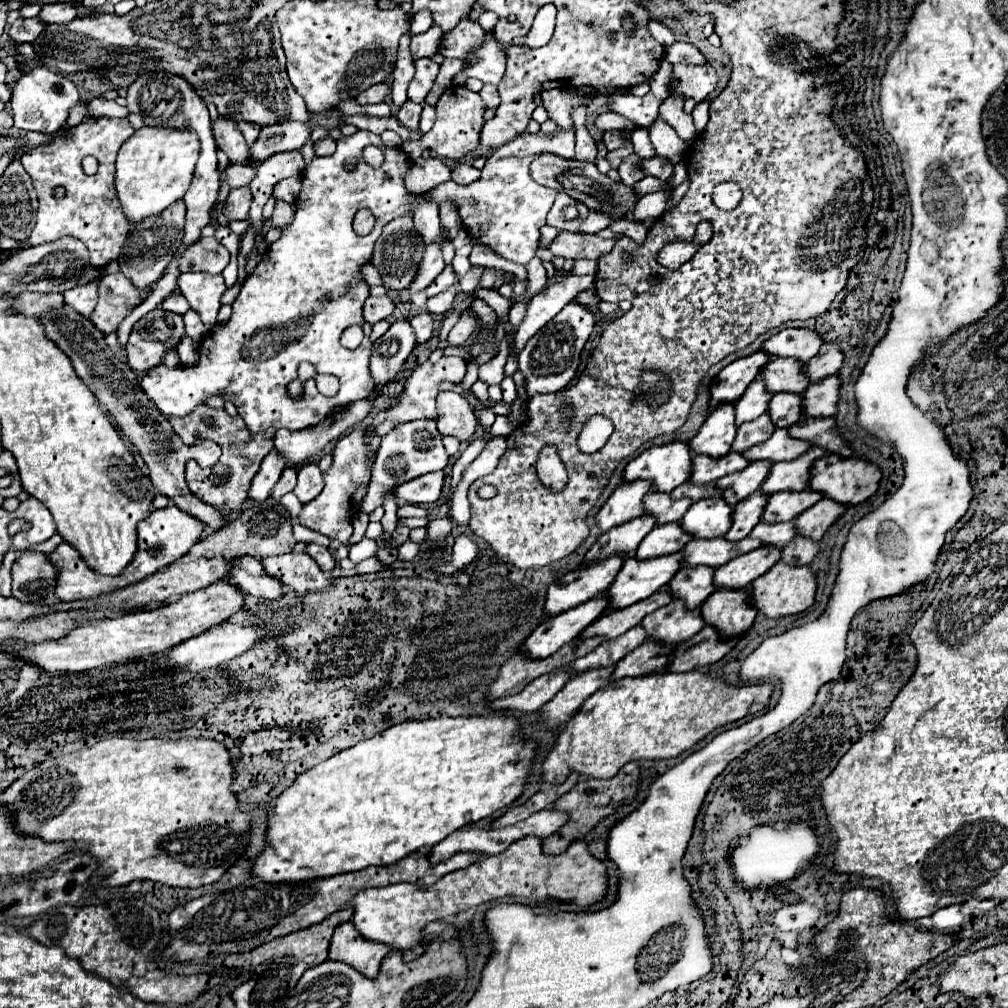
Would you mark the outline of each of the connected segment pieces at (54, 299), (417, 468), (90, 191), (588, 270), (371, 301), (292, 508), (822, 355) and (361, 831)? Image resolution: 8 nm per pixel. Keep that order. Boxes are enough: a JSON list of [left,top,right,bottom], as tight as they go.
[[14,292,64,316],[360,420,448,514],[20,118,134,268],[572,260,596,274],[364,296,394,324],[280,492,302,522],[804,344,842,384],[250,716,534,884]]

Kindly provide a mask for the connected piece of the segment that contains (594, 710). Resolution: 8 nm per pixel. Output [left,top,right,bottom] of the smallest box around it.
[542,670,772,782]

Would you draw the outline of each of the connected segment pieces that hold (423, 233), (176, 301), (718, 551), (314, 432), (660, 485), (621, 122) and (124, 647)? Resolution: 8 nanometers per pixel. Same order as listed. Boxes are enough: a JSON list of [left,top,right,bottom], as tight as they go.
[[414,202,454,264],[160,290,188,314],[682,538,760,568],[274,400,372,464],[624,442,692,492],[596,112,636,132],[8,580,244,672]]

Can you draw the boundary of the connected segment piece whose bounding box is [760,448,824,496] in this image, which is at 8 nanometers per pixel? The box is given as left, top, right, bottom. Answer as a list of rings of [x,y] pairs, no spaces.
[[[810,448],[806,454],[802,454],[800,458],[792,460],[792,462],[776,462],[770,468],[768,478],[764,480],[764,484],[760,486],[760,492],[764,492],[766,496],[774,494],[774,492],[802,492],[808,488],[808,478],[810,478],[810,466],[816,458],[824,456],[822,448]]]

